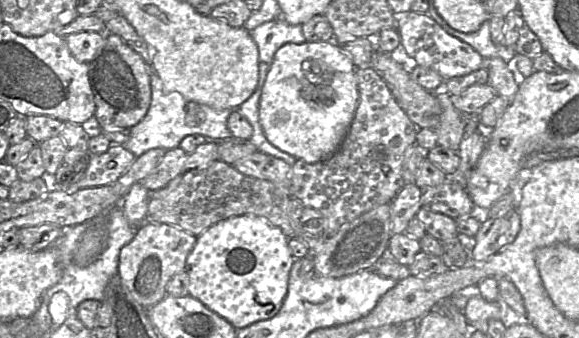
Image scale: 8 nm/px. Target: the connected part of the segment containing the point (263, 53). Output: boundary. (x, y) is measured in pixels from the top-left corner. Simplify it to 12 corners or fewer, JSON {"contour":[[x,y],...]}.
{"contour":[[281,16],[251,31],[259,61],[271,64],[277,50],[306,41],[302,25]]}

